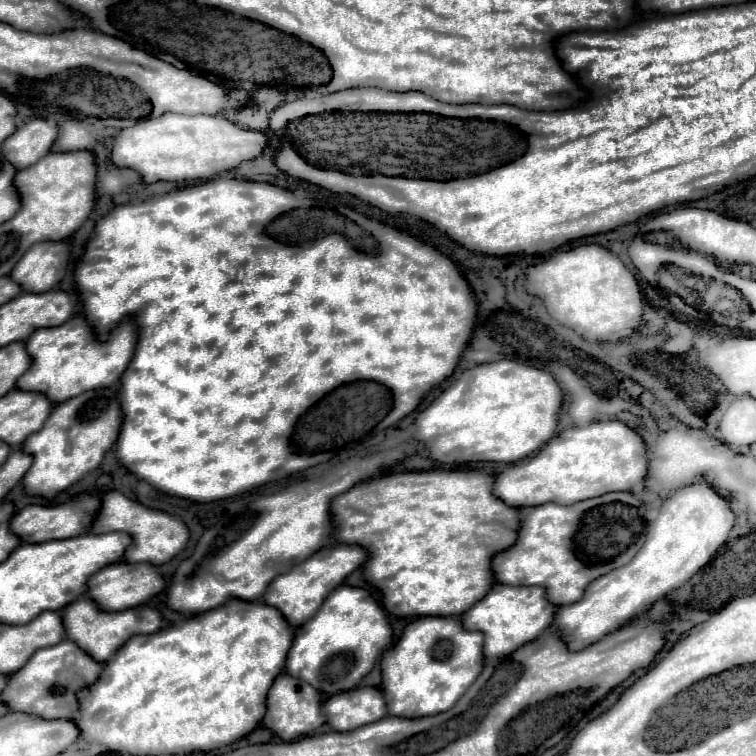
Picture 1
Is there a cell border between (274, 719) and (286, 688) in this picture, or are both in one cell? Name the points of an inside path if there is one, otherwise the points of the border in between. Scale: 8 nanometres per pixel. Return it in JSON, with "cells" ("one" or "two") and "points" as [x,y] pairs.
{"cells":"one","points":[[274,704]]}

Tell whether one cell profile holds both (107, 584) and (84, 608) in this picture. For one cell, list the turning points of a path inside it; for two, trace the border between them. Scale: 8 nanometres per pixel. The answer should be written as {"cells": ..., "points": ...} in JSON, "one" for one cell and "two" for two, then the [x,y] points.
{"cells":"two","points":[[86,596],[91,598],[91,601],[94,601],[100,610],[106,610],[106,612],[119,612],[145,605]]}

